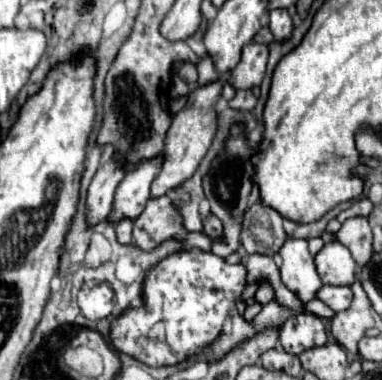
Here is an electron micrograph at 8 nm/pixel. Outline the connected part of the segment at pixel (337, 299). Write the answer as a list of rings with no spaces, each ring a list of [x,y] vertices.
[[[323,285],[317,291],[317,299],[321,299],[327,307],[331,307],[335,313],[345,311],[351,305],[351,289],[349,287],[335,287],[335,285]]]

